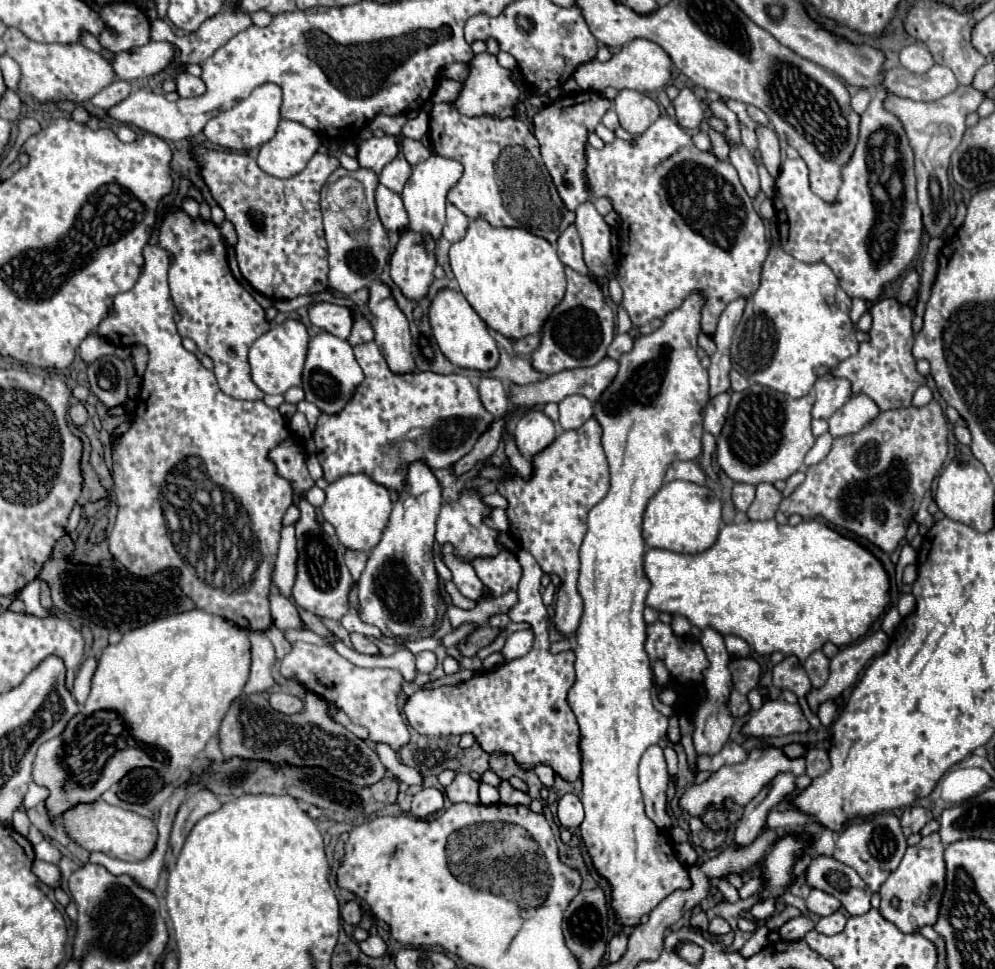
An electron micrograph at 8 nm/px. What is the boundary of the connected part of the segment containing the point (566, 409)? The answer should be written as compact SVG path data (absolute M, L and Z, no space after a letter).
M570 395L560 401L560 425L568 429L582 427L592 417L592 403L582 395Z

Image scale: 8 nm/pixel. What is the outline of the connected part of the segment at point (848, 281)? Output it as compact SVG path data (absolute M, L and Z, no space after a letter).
M934 65L930 71L916 75L906 71L904 67L890 69L884 79L884 89L876 87L870 89L872 101L868 109L860 115L860 135L856 143L856 151L852 153L852 159L844 165L842 185L836 195L834 203L828 203L814 195L808 183L808 167L804 159L786 159L780 167L780 175L776 179L776 191L774 191L774 209L776 209L776 225L780 233L780 245L784 251L788 251L792 257L796 257L802 263L826 263L834 275L840 281L840 287L846 291L848 297L860 297L868 301L876 301L882 293L882 287L890 281L894 281L916 257L916 251L920 247L922 239L922 215L916 201L916 177L914 177L914 157L912 149L908 147L908 139L900 121L888 113L882 107L882 99L888 93L910 97L916 101L938 101L944 95L956 91L958 81L954 73L944 65Z

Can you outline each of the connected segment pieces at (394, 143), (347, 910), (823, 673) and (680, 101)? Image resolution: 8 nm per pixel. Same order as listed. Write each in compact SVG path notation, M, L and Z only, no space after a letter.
M384 135L382 139L372 137L368 141L358 143L358 163L360 167L368 167L380 175L384 165L388 165L398 155L398 137L396 135Z
M348 901L342 909L342 919L348 923L348 925L358 925L360 919L362 919L362 911L358 907L356 901Z
M814 651L804 661L804 669L806 669L806 673L808 673L814 689L820 689L826 683L826 679L828 679L828 665L830 665L830 661L824 657L822 651Z
M688 87L680 89L680 95L674 99L674 109L676 109L676 119L684 129L698 129L704 117L704 109Z

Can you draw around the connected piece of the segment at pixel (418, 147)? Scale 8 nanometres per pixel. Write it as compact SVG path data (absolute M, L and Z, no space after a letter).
M404 137L404 139L400 141L400 147L402 147L402 153L404 153L404 157L406 157L406 161L408 161L410 165L416 165L416 163L420 163L420 161L424 161L424 159L430 157L430 149L426 149L426 147L424 147L420 141L416 141L416 139Z

